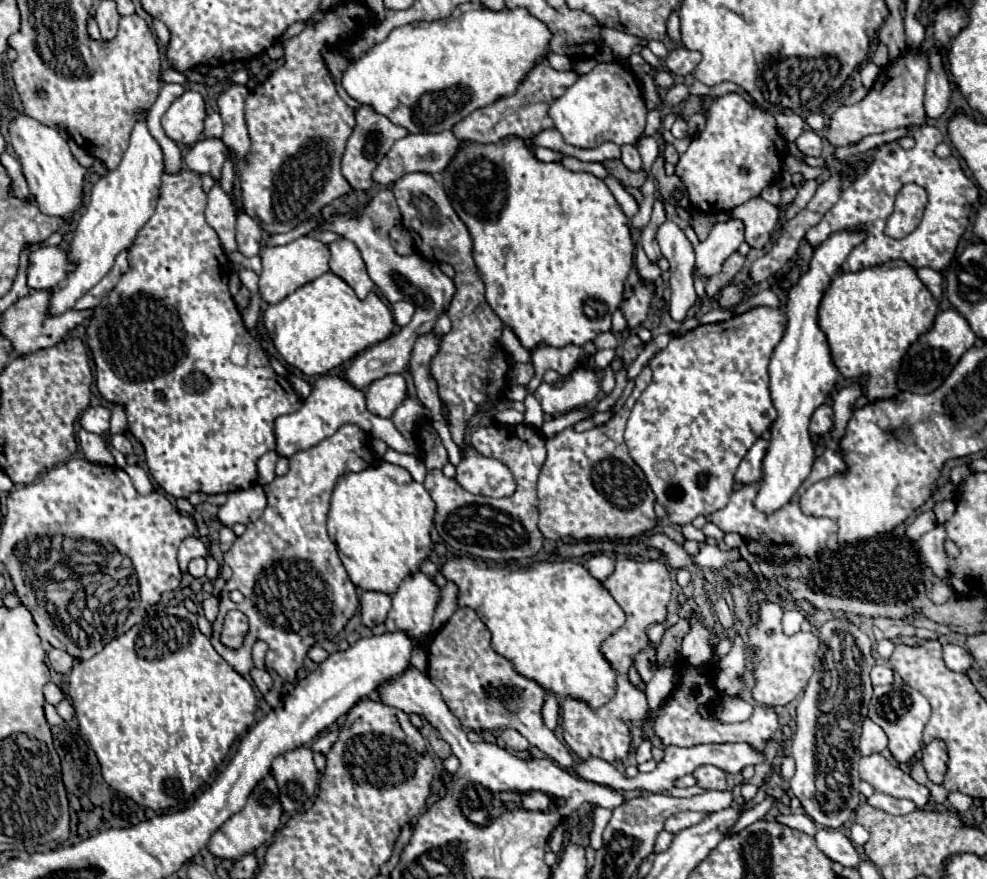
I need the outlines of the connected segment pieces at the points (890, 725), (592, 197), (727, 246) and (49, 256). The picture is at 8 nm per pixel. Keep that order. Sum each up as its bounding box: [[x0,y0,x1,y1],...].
[[868,678,930,766],[442,138,634,352],[694,218,744,280],[28,248,68,290]]

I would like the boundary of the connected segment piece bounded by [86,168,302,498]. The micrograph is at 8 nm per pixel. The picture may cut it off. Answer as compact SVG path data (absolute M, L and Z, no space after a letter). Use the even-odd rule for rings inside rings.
M180 168L180 170L178 170L178 172L174 172L174 174L170 174L170 172L164 172L164 174L162 174L162 188L160 188L160 198L158 198L156 214L148 220L148 226L144 226L144 230L140 230L140 234L138 234L136 242L134 242L134 244L130 246L130 250L128 250L128 272L124 272L124 274L122 274L120 282L118 282L118 284L116 284L116 286L108 292L108 296L100 302L100 306L96 306L96 308L94 308L94 314L88 318L88 326L86 326L86 344L88 344L88 348L92 350L92 358L94 358L94 364L96 364L96 386L98 386L98 392L102 394L102 398L104 398L104 400L108 400L108 402L112 402L112 404L122 404L122 406L124 406L126 416L128 416L128 430L130 430L130 432L132 432L132 436L134 436L134 438L136 438L136 440L144 446L146 464L148 464L148 468L150 468L152 478L158 482L158 486L160 486L160 488L164 488L164 490L166 490L170 496L174 496L174 498L188 498L192 492L204 492L204 494L228 494L228 492L236 492L236 490L250 488L250 486L256 482L256 462L258 462L258 458L260 458L260 456L264 456L268 450L274 450L274 420L276 420L278 416L282 416L282 414L292 414L292 412L300 410L300 406L302 406L302 400L300 400L300 396L292 390L292 386L284 386L284 384L280 384L280 382L278 382L278 374L272 370L266 350L264 350L264 348L262 348L262 346L260 346L260 344L258 344L258 342L250 336L250 332L246 330L246 326L244 326L244 322L242 322L240 312L236 310L236 304L234 304L234 300L232 300L232 296L230 296L230 292L228 292L228 280L230 280L228 256L226 256L226 252L222 250L222 246L220 246L220 238L218 238L218 234L214 232L214 228L210 228L210 226L206 224L206 218L204 218L206 202L208 202L208 194L202 190L202 178L200 178L200 174L196 174L196 172L188 170L188 168ZM234 344L246 344L246 346L248 346L248 360L247 356L241 358L241 345L234 346Z

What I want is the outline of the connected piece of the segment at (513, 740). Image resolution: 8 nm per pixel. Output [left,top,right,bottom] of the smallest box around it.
[498,730,530,752]

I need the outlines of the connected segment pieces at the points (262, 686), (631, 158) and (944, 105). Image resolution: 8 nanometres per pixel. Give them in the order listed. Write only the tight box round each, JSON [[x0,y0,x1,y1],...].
[[250,668,272,694],[622,146,642,172],[924,52,950,120]]

